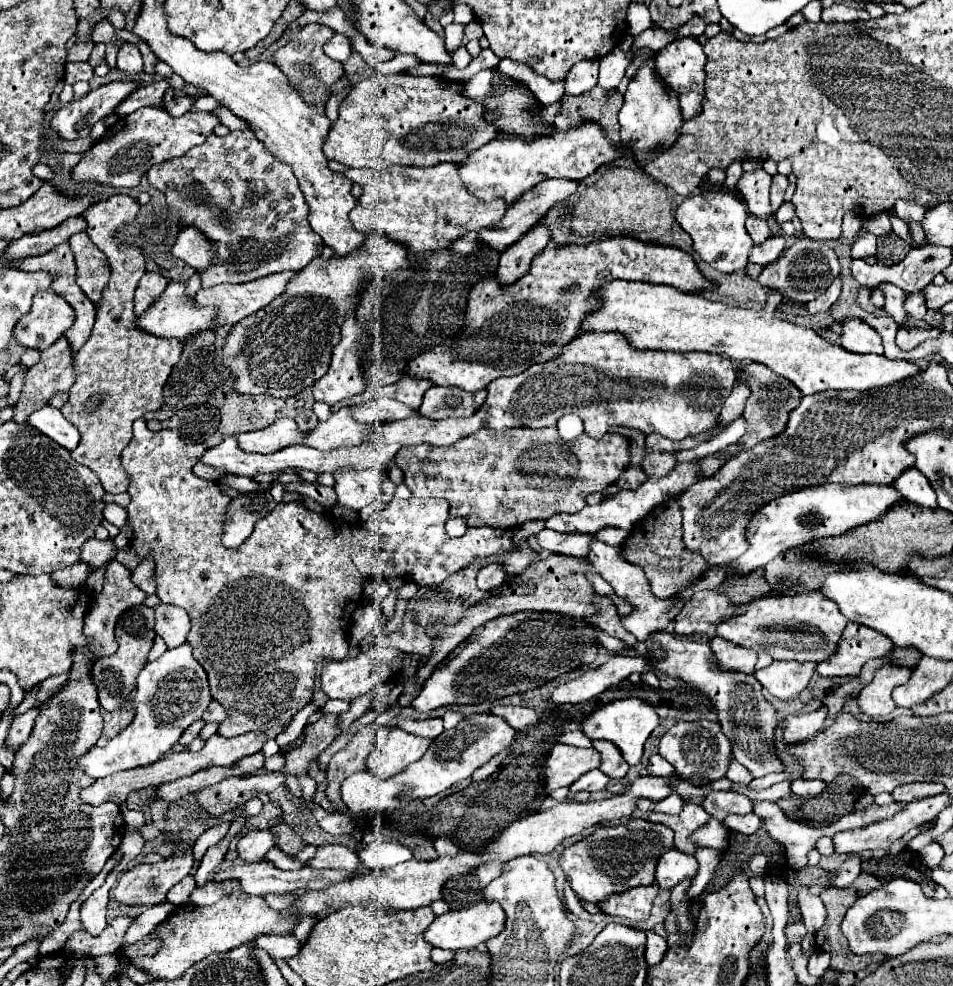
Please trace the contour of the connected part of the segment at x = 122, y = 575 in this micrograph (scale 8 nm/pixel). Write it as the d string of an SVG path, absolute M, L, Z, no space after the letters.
M111 561L107 565L107 573L105 573L105 585L103 585L103 593L97 595L93 601L91 601L91 609L87 609L85 613L85 625L83 625L83 633L87 635L87 639L91 639L91 645L95 645L95 649L91 649L93 653L93 661L99 659L99 657L109 657L117 651L117 641L115 641L115 635L113 635L113 629L115 629L115 623L119 619L119 615L133 607L133 605L141 605L143 599L147 595L135 587L131 583L131 573L129 569L125 569L121 563L117 561Z

